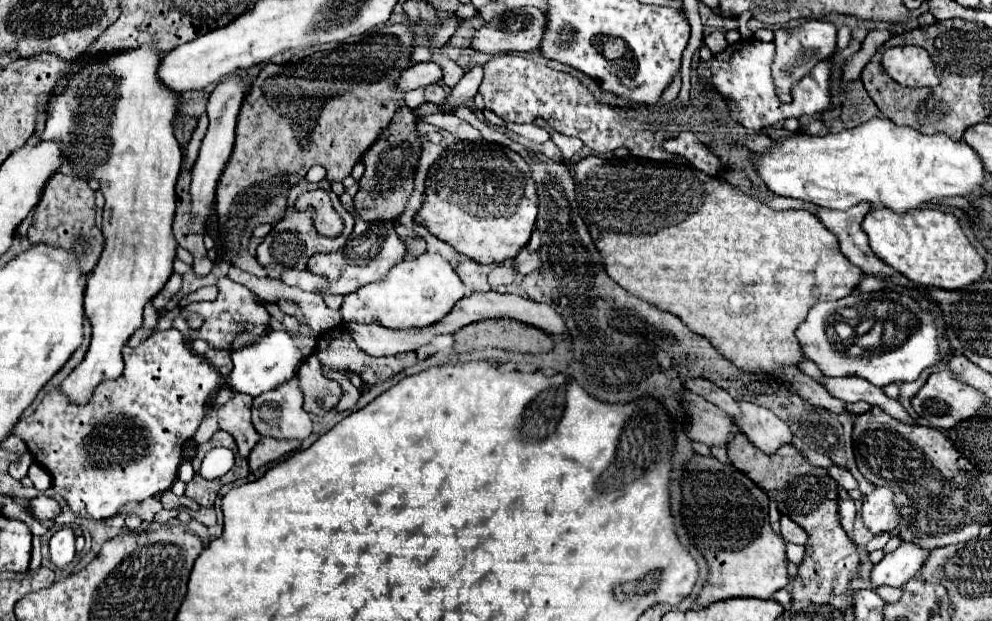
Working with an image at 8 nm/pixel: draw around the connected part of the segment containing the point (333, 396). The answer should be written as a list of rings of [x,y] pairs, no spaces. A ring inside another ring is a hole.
[[[309,355],[299,371],[297,371],[301,389],[305,393],[305,411],[323,417],[327,411],[331,411],[339,399],[341,399],[341,387],[339,383],[327,379],[321,371],[321,363],[319,359],[313,355]]]

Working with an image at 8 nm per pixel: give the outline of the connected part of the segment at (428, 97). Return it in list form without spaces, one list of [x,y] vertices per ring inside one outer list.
[[[437,83],[427,85],[427,87],[425,87],[425,101],[427,101],[427,103],[439,103],[439,101],[445,99],[447,93],[449,93],[449,91],[447,91],[445,87],[437,85]]]

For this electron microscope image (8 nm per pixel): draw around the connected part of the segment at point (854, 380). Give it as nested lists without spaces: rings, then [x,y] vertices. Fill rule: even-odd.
[[[825,377],[819,381],[835,399],[841,399],[845,403],[855,403],[855,401],[867,401],[869,405],[877,405],[895,419],[903,423],[917,423],[913,415],[909,415],[903,405],[897,399],[885,397],[885,393],[879,387],[873,387],[871,383],[859,379],[859,377]]]

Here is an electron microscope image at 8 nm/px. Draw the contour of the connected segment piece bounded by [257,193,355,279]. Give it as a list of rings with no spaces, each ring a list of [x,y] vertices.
[[[329,193],[329,197],[331,197],[331,203],[333,203],[333,209],[335,209],[335,211],[341,215],[341,219],[343,219],[343,227],[345,227],[345,229],[343,229],[343,235],[341,235],[339,239],[321,237],[321,235],[315,231],[309,213],[297,213],[297,211],[293,211],[291,207],[287,207],[283,219],[281,219],[277,225],[273,225],[271,233],[269,233],[269,235],[263,239],[263,243],[257,247],[257,261],[267,269],[267,275],[269,275],[269,277],[273,277],[273,279],[279,279],[279,277],[281,277],[281,273],[283,273],[285,267],[281,265],[279,259],[309,259],[309,257],[315,255],[315,253],[327,253],[327,251],[339,249],[339,247],[347,241],[347,237],[349,237],[351,231],[353,231],[355,219],[353,219],[353,215],[349,215],[349,213],[343,209],[343,205],[339,203],[339,197],[337,197],[335,193]]]

